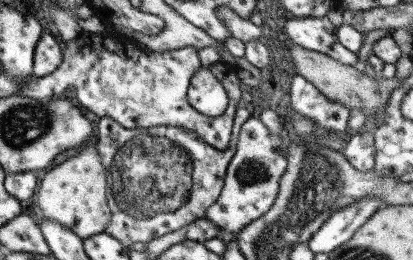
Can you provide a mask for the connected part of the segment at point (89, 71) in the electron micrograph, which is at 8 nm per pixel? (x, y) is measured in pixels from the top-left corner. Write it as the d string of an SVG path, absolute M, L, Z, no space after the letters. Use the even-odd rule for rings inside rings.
M106 28L103 32L81 32L70 41L65 42L63 60L60 65L48 75L36 77L28 76L27 80L19 87L16 95L28 97L35 101L45 101L54 97L65 96L67 88L72 85L78 106L83 111L91 111L100 118L110 118L126 129L156 127L182 128L187 132L194 132L201 141L217 150L226 149L231 134L233 115L240 104L242 85L236 78L236 67L222 61L213 62L208 66L210 73L221 83L228 98L226 110L216 117L208 117L194 110L187 101L187 87L190 78L200 69L200 61L194 47L181 47L172 51L152 51L138 44L130 37L122 35L113 28Z

